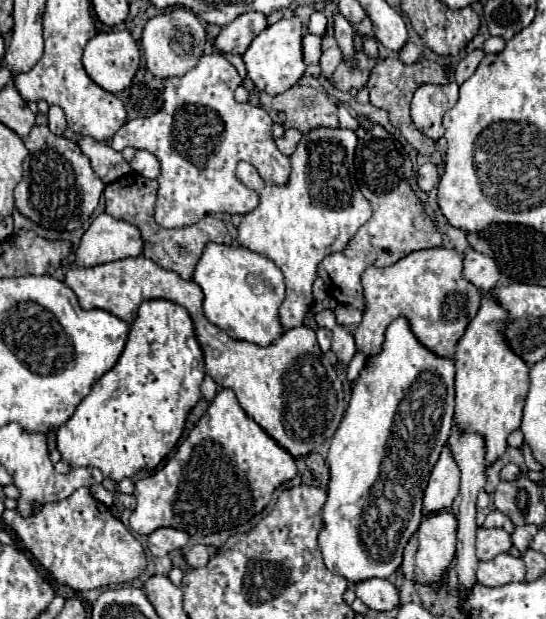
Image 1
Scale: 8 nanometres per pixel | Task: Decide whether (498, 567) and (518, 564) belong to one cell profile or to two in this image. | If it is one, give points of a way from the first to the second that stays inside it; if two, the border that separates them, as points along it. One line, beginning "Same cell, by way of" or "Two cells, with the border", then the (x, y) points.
Same cell, by way of (508, 561)

